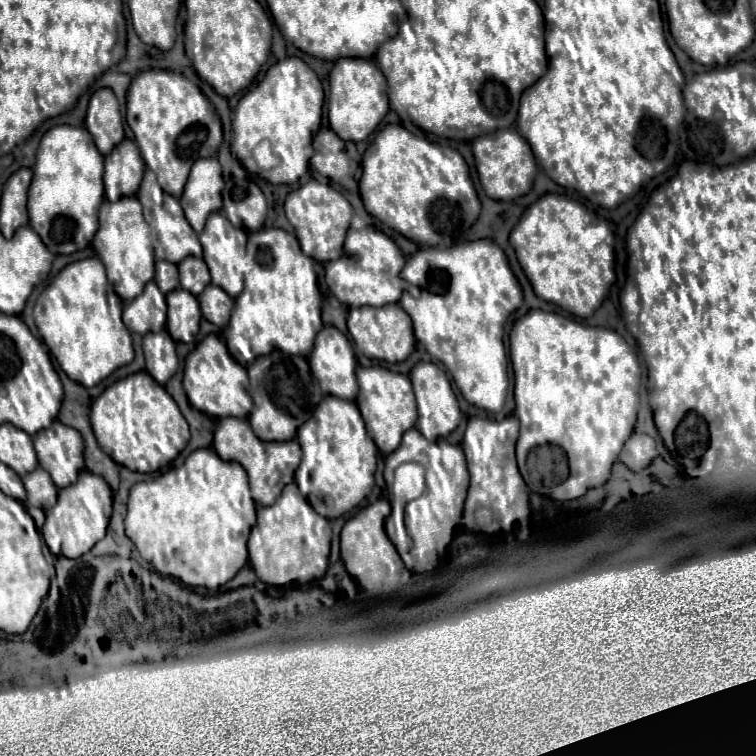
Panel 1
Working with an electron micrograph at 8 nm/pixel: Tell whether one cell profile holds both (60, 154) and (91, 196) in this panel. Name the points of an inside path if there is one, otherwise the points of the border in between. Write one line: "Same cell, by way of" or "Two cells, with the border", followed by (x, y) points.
Same cell, by way of (76, 187)

